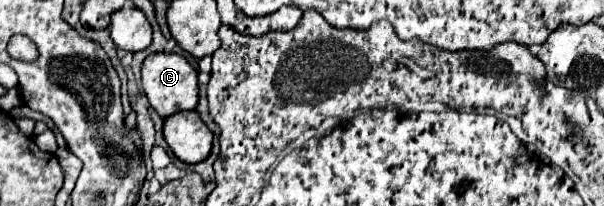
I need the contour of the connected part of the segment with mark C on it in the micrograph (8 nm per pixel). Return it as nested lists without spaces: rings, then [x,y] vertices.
[[[153,52],[145,58],[141,66],[141,80],[143,80],[143,92],[149,98],[151,108],[161,116],[167,118],[179,110],[193,110],[197,106],[197,70],[179,54],[165,54],[165,52]]]

